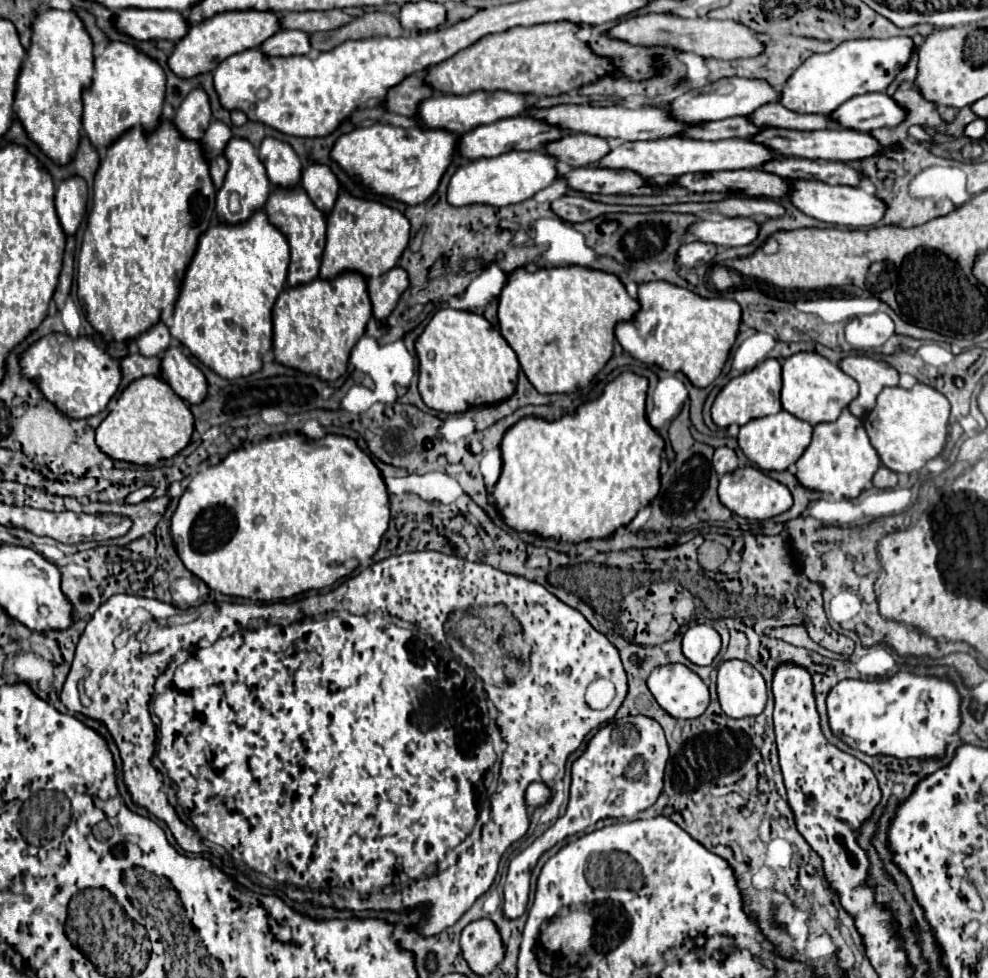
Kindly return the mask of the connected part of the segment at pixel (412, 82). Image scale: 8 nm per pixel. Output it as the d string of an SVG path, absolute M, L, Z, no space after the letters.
M412 74L412 78L404 78L400 86L394 86L392 90L388 90L384 98L384 108L388 112L396 112L396 114L412 118L416 116L418 102L428 98L430 94L432 90L424 84L424 80L418 74Z

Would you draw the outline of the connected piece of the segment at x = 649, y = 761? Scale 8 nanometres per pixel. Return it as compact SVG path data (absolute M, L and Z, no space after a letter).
M648 716L616 718L602 726L586 744L586 750L572 764L570 802L566 814L556 820L540 838L536 838L526 850L522 850L508 866L504 884L504 914L518 918L524 914L530 892L530 874L538 858L550 850L556 842L582 832L602 818L626 818L632 820L638 812L650 808L660 792L664 766L668 760L668 744L662 726Z

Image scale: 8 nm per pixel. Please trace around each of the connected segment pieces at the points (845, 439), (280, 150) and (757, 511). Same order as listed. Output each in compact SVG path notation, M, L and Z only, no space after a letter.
M842 410L836 422L824 422L814 426L810 446L796 462L796 478L808 490L828 492L836 498L856 498L872 480L878 468L878 452L872 448L862 422L854 418L848 410Z
M264 138L258 150L258 158L274 186L292 186L292 182L300 182L302 164L290 144L276 138Z
M744 466L744 468L736 468L734 472L728 472L720 478L720 486L718 486L718 496L720 502L732 510L734 514L742 516L742 518L754 518L754 520L766 520L772 516L778 516L782 512L786 512L792 506L792 496L790 490L768 478L766 474L762 474L758 468L754 466Z

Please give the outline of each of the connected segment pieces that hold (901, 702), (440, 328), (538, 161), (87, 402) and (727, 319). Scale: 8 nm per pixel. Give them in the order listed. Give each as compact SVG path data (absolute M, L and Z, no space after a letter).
M898 672L888 680L842 680L826 696L828 724L834 736L864 754L888 754L896 758L940 758L946 750L944 734L956 732L960 726L960 694L954 684L932 676L914 676L910 672Z
M440 308L416 340L416 352L420 360L418 390L424 404L432 410L458 414L472 406L500 404L516 390L520 370L516 352L500 330L480 314Z
M542 150L500 154L496 158L478 158L468 160L456 168L448 184L448 202L452 206L470 206L470 204L488 204L488 206L508 206L532 198L538 190L550 186L560 178L554 168L554 158Z
M50 334L30 346L20 358L22 374L36 380L42 394L70 418L88 418L106 408L110 398L118 392L122 372L120 362L110 358L90 338L70 338L66 334Z
M668 282L640 284L638 300L640 312L636 318L616 326L616 338L624 352L644 364L656 364L668 374L682 372L696 388L710 386L720 376L736 342L742 316L738 302L724 298L708 300Z

